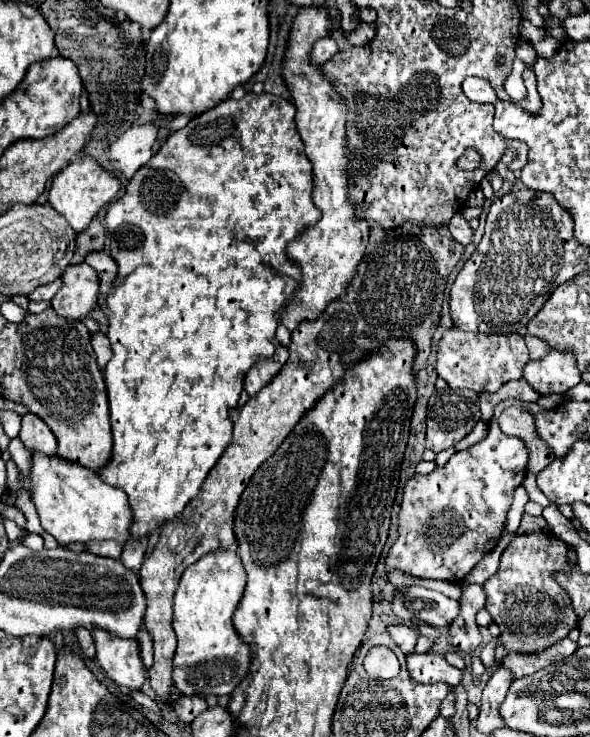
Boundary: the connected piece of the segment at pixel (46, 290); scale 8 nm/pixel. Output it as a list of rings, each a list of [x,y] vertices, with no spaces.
[[[54,280],[54,282],[50,282],[50,284],[44,284],[44,286],[36,288],[28,298],[30,298],[30,300],[34,300],[34,302],[52,300],[52,296],[58,292],[58,288],[60,288],[60,280]]]

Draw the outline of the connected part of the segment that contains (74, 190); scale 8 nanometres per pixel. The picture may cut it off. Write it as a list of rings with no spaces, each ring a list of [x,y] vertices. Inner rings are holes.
[[[78,156],[62,172],[56,174],[48,192],[48,200],[50,206],[58,214],[62,214],[76,232],[82,232],[90,224],[90,220],[100,212],[100,208],[116,198],[118,190],[120,180],[112,172],[104,170],[92,156]]]

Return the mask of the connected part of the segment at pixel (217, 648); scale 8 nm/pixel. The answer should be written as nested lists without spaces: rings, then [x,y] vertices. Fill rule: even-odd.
[[[220,550],[202,556],[186,568],[174,594],[174,632],[178,648],[172,662],[174,688],[184,696],[230,694],[250,672],[248,646],[232,628],[232,612],[244,592],[244,566],[234,550]]]

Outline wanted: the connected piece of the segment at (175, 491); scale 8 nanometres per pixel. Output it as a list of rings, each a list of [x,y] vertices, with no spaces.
[[[246,94],[242,100],[228,98],[220,102],[216,108],[202,112],[182,130],[176,130],[168,136],[164,146],[158,150],[144,168],[136,170],[126,186],[126,194],[110,204],[106,212],[106,230],[108,230],[108,254],[118,264],[118,276],[108,292],[106,308],[108,308],[108,340],[112,344],[112,360],[104,368],[104,380],[108,390],[108,406],[110,406],[110,424],[112,424],[112,456],[98,470],[100,480],[120,488],[128,494],[130,508],[134,512],[134,520],[130,526],[130,538],[142,540],[150,538],[156,530],[160,530],[166,522],[174,520],[192,496],[200,490],[204,476],[208,476],[208,468],[216,464],[228,440],[232,440],[232,420],[230,410],[238,406],[238,398],[242,392],[242,378],[260,360],[266,360],[274,354],[276,342],[276,326],[280,316],[294,296],[300,284],[300,268],[296,268],[286,256],[286,244],[302,234],[308,226],[314,226],[320,220],[320,210],[314,206],[312,188],[312,164],[304,152],[304,144],[300,140],[296,122],[296,106],[278,96],[278,108],[272,104],[272,96],[268,94]]]

